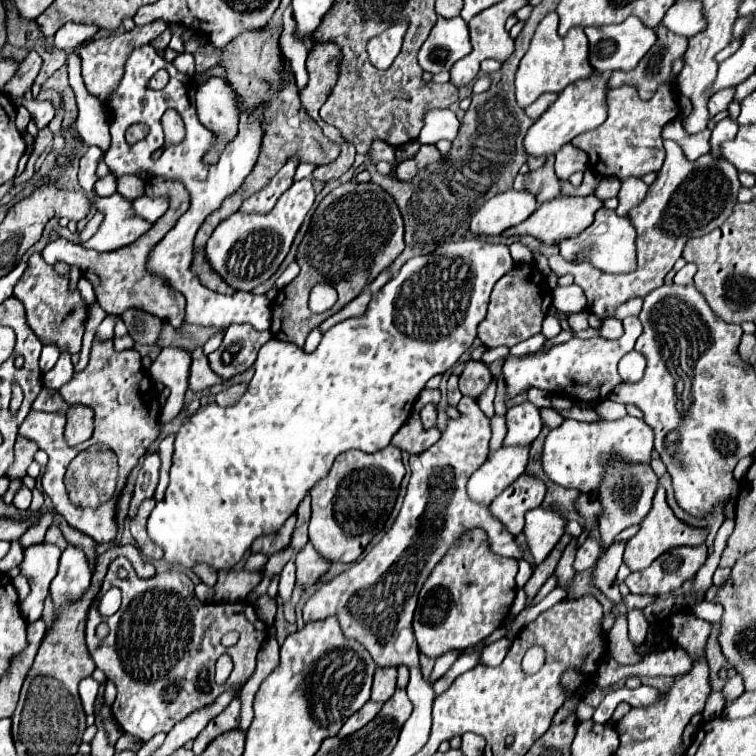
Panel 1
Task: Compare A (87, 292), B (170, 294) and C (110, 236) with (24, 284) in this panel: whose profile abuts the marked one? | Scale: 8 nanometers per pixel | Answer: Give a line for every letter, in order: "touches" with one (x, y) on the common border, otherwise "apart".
A: touches (81, 296)
B: touches (45, 260)
C: apart

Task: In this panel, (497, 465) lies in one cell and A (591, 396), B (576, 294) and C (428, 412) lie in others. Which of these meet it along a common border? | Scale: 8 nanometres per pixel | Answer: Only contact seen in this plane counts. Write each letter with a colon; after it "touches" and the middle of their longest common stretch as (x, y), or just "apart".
A: apart
B: apart
C: apart

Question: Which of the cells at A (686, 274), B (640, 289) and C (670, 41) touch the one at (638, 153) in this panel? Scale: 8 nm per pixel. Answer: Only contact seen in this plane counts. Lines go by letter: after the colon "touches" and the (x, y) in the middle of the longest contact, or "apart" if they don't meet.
A: apart
B: touches (664, 155)
C: touches (638, 91)

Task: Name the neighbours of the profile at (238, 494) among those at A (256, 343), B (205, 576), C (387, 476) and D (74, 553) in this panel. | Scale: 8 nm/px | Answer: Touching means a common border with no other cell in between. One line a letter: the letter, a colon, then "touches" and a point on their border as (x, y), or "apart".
A: touches (260, 349)
B: touches (204, 564)
C: touches (342, 453)
D: apart

